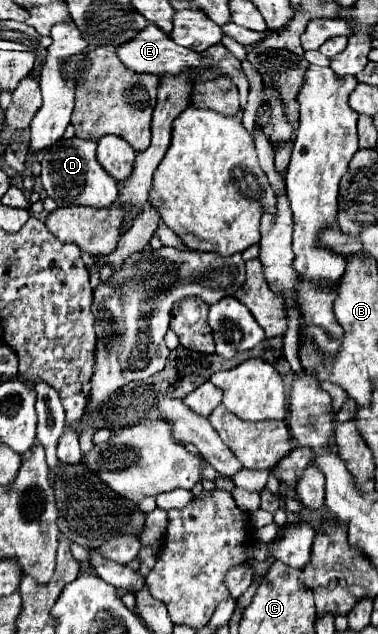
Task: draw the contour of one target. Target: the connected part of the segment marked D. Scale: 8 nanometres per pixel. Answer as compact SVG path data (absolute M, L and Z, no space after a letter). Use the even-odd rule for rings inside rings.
M78 137L72 139L60 139L52 149L44 151L42 157L42 185L58 205L90 205L90 207L108 207L118 199L118 185L104 173L100 163L96 161L96 141L78 141Z

